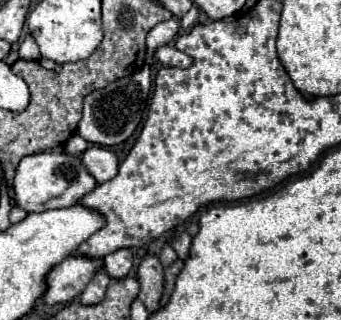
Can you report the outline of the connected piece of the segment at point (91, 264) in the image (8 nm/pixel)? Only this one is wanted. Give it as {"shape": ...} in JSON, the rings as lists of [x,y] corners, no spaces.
{"shape":[[[82,255],[66,257],[46,275],[46,291],[42,297],[44,303],[70,303],[88,285],[98,265],[102,265],[100,259],[86,259]]]}

